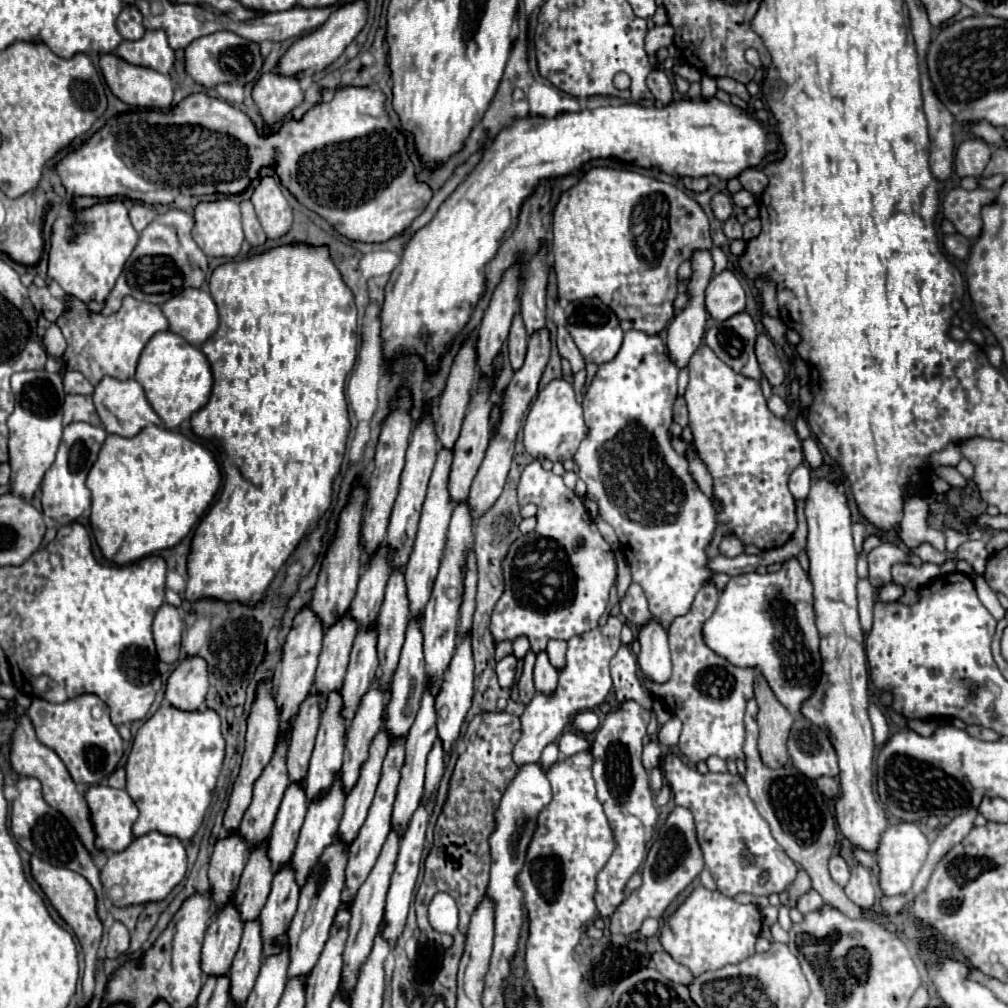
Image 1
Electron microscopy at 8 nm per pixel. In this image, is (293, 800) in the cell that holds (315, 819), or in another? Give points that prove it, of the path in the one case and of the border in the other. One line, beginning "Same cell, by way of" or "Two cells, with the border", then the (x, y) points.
Two cells, with the border (290, 865), (293, 858), (294, 850), (297, 846), (300, 830), (304, 825), (304, 820), (307, 814), (309, 803)

